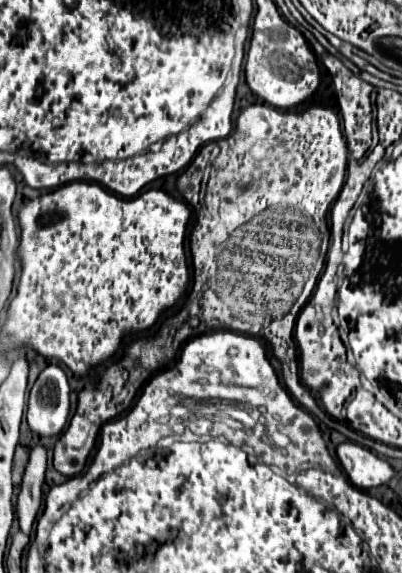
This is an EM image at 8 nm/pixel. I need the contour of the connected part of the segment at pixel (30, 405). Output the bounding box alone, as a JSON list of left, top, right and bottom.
[27,365,69,437]

